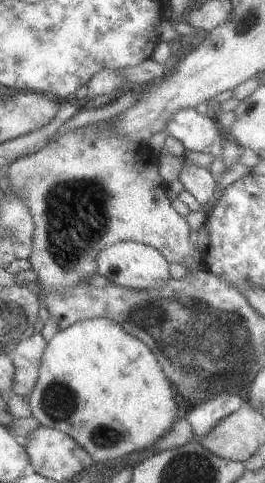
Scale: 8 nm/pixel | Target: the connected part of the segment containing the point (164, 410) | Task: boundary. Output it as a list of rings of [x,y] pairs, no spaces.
[[[104,317],[84,319],[73,323],[71,327],[61,329],[61,331],[58,330],[57,333],[46,342],[40,365],[39,377],[35,382],[35,387],[27,397],[29,399],[32,416],[39,421],[40,425],[62,431],[65,435],[72,437],[93,457],[94,463],[109,464],[141,449],[149,450],[155,442],[158,442],[159,439],[163,439],[175,425],[178,410],[177,393],[175,392],[175,387],[167,379],[163,368],[160,366],[158,357],[143,341],[123,331],[121,325],[115,323],[115,321]]]

